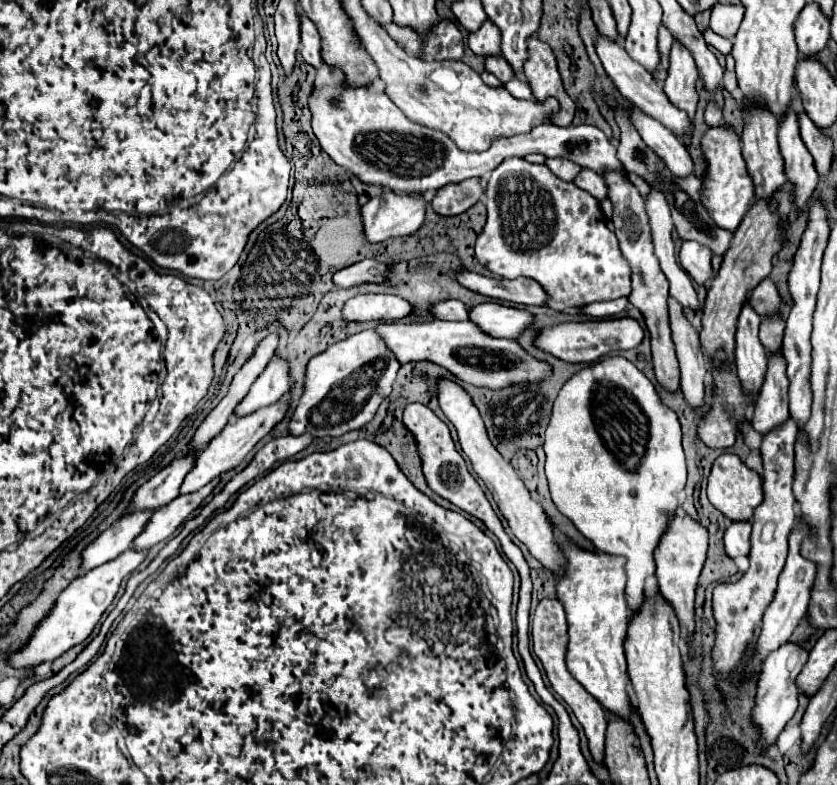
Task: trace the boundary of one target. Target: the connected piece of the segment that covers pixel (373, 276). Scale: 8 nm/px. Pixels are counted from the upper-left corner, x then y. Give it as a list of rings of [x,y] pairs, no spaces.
[[[361,260],[333,274],[333,284],[339,288],[349,288],[363,282],[383,282],[387,276],[387,266],[377,260]]]

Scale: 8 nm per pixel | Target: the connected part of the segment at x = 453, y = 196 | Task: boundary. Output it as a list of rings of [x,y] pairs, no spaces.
[[[469,178],[465,182],[447,184],[445,188],[441,188],[435,194],[431,206],[437,214],[455,216],[455,214],[461,214],[461,212],[469,210],[475,202],[479,202],[481,196],[483,196],[481,178]]]

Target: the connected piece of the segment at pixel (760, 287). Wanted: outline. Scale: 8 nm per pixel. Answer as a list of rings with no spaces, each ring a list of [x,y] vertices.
[[[765,278],[763,282],[759,282],[755,288],[753,288],[753,292],[749,294],[749,306],[759,314],[759,316],[763,316],[763,314],[777,314],[777,312],[781,312],[781,298],[779,298],[779,294],[777,294],[777,288],[775,288],[775,284],[769,280],[769,278]]]

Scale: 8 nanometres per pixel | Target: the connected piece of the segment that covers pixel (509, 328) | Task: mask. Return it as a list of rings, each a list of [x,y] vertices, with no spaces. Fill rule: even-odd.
[[[485,302],[471,308],[471,320],[495,338],[519,338],[535,316],[525,308],[511,308],[499,302]]]

